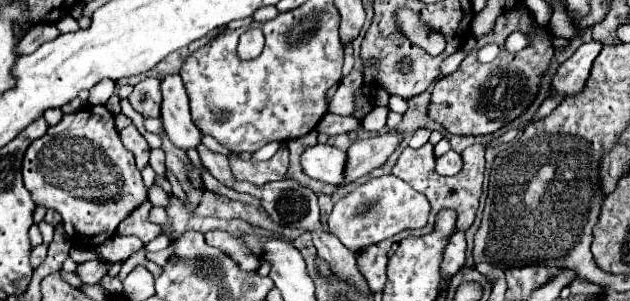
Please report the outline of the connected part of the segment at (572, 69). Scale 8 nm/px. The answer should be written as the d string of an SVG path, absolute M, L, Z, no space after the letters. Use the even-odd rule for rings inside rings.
M598 41L582 43L574 51L574 55L570 59L566 59L556 69L552 83L550 83L550 95L548 97L556 97L556 95L572 97L572 95L580 93L588 81L592 61L600 53L600 49L602 49L602 43L598 43Z

